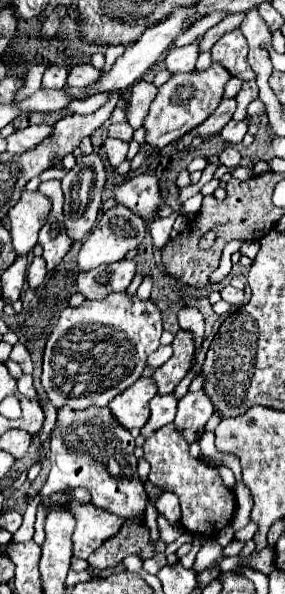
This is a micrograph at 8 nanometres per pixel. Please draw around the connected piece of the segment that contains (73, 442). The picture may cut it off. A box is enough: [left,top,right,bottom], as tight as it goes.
[40,406,146,518]

